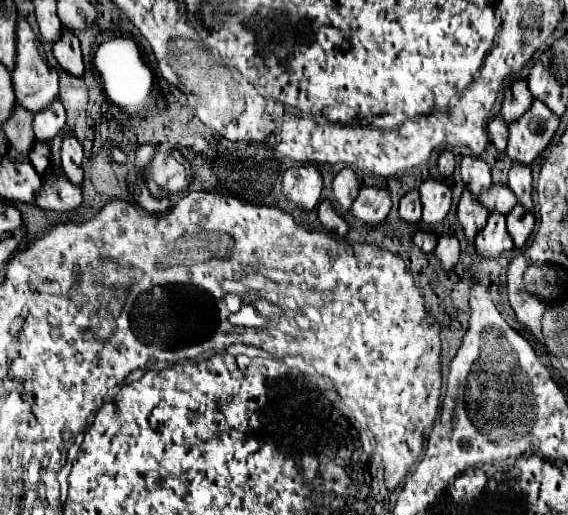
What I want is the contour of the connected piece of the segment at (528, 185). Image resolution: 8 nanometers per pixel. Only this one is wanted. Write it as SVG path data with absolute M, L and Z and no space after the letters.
M512 164L508 174L508 186L516 194L518 202L524 204L526 210L532 210L532 174L528 164Z

